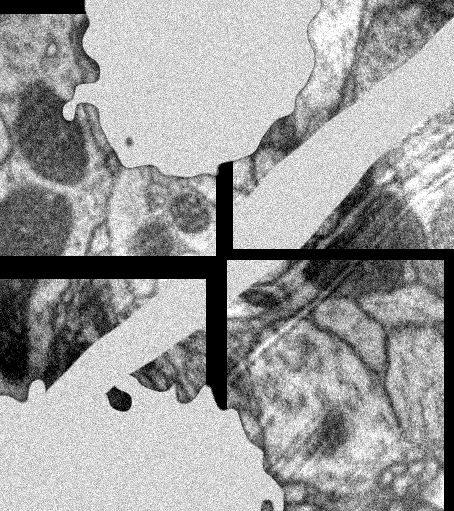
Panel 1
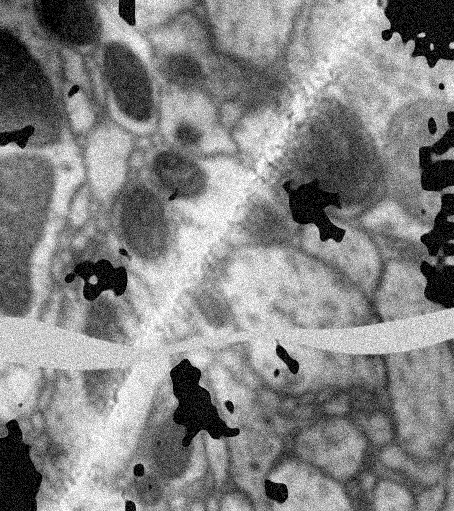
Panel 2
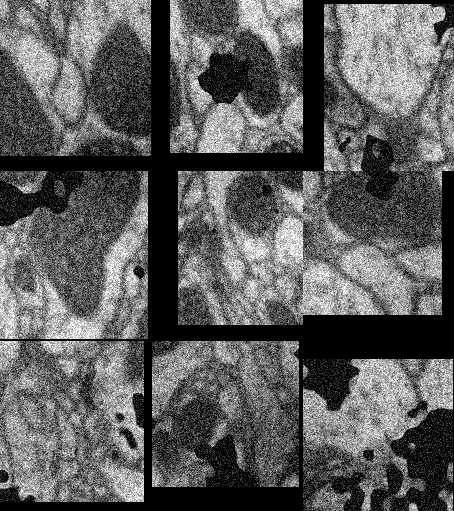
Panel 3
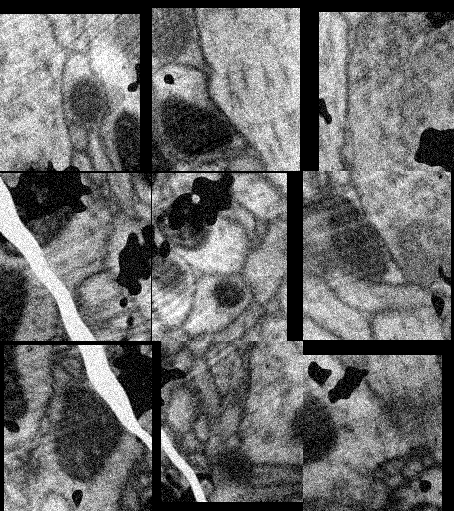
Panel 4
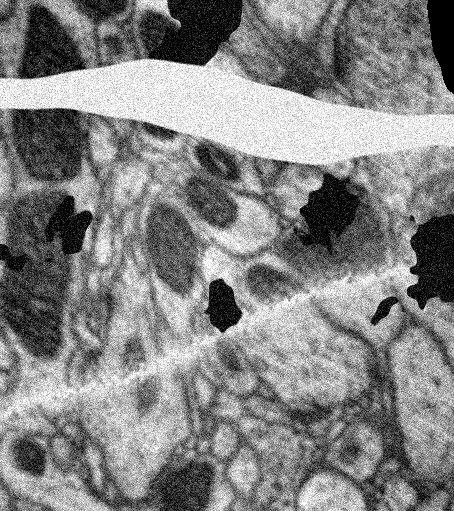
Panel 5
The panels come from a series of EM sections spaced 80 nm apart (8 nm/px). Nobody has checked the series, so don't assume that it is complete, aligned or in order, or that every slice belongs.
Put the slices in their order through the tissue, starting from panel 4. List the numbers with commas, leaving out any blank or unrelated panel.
4, 1, 3, 2, 5

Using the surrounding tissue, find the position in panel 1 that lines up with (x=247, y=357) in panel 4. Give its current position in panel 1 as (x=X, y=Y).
(x=244, y=361)

